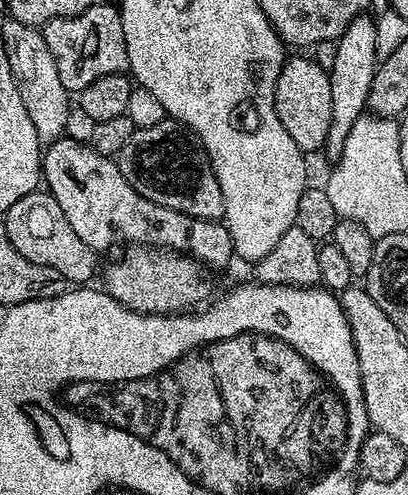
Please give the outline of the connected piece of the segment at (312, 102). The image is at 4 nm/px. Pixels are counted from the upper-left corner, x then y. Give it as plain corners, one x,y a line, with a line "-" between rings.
313,56
294,57
281,77
277,89
277,107
283,116
283,124
287,124
287,132
295,136
295,144
299,144
301,153
306,156
320,155
323,144
327,144
327,132
331,132
333,115
333,89
328,70
317,63

